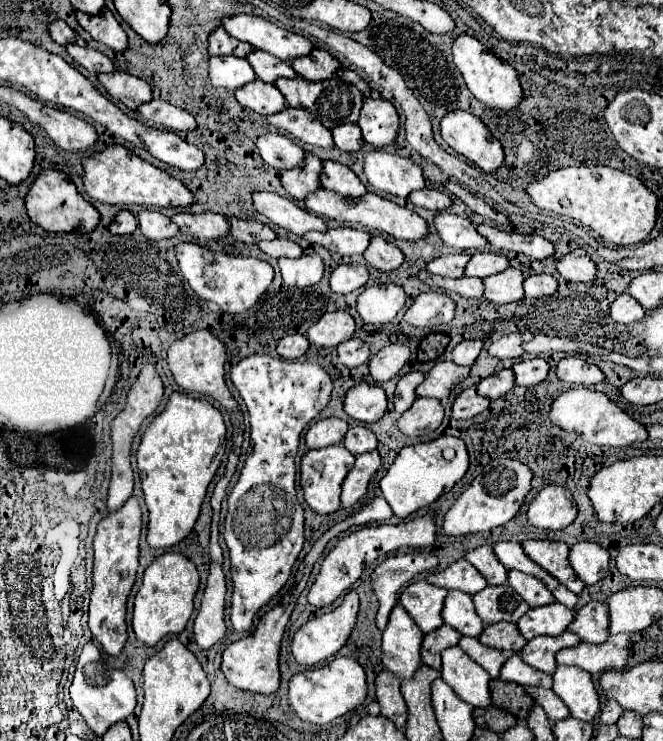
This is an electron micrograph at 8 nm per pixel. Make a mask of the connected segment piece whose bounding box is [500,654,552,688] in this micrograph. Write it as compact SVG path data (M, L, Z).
M514 654L512 658L508 658L508 662L500 670L500 680L516 682L520 686L542 686L542 688L552 686L552 676L528 666L520 658L520 654Z

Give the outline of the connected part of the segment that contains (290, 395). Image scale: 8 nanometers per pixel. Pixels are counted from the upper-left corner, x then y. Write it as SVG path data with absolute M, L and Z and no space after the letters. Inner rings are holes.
M258 354L240 360L232 368L230 378L246 402L252 442L238 484L228 496L224 528L234 584L230 620L234 630L246 632L252 628L258 610L282 590L302 552L304 512L296 498L294 458L302 430L330 402L332 380L320 366L305 360L290 361ZM258 486L272 486L274 490L258 490Z

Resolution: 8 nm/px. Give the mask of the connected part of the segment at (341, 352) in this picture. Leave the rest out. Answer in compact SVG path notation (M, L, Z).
M350 338L346 342L342 342L338 348L338 356L340 356L340 362L348 368L356 368L364 362L368 362L370 358L370 350L368 350L368 344L358 340L358 338Z

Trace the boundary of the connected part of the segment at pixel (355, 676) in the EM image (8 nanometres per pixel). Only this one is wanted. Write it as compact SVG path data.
M338 656L332 662L314 668L314 670L306 670L296 674L290 680L290 706L292 710L306 722L312 724L328 724L338 716L344 716L346 712L354 710L356 706L360 706L366 696L368 696L368 686L366 686L366 672L364 668L350 656Z

